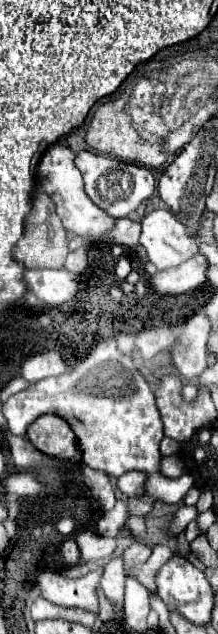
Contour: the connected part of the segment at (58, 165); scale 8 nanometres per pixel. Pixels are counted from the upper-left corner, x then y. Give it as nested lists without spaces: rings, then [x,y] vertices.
[[[51,145],[45,153],[42,154],[37,169],[37,177],[41,179],[41,185],[45,193],[51,195],[57,207],[57,215],[63,223],[63,227],[75,235],[99,239],[103,233],[107,233],[113,227],[113,217],[109,217],[105,211],[101,211],[85,193],[83,187],[83,177],[81,171],[75,167],[75,153],[65,147],[65,145]]]

